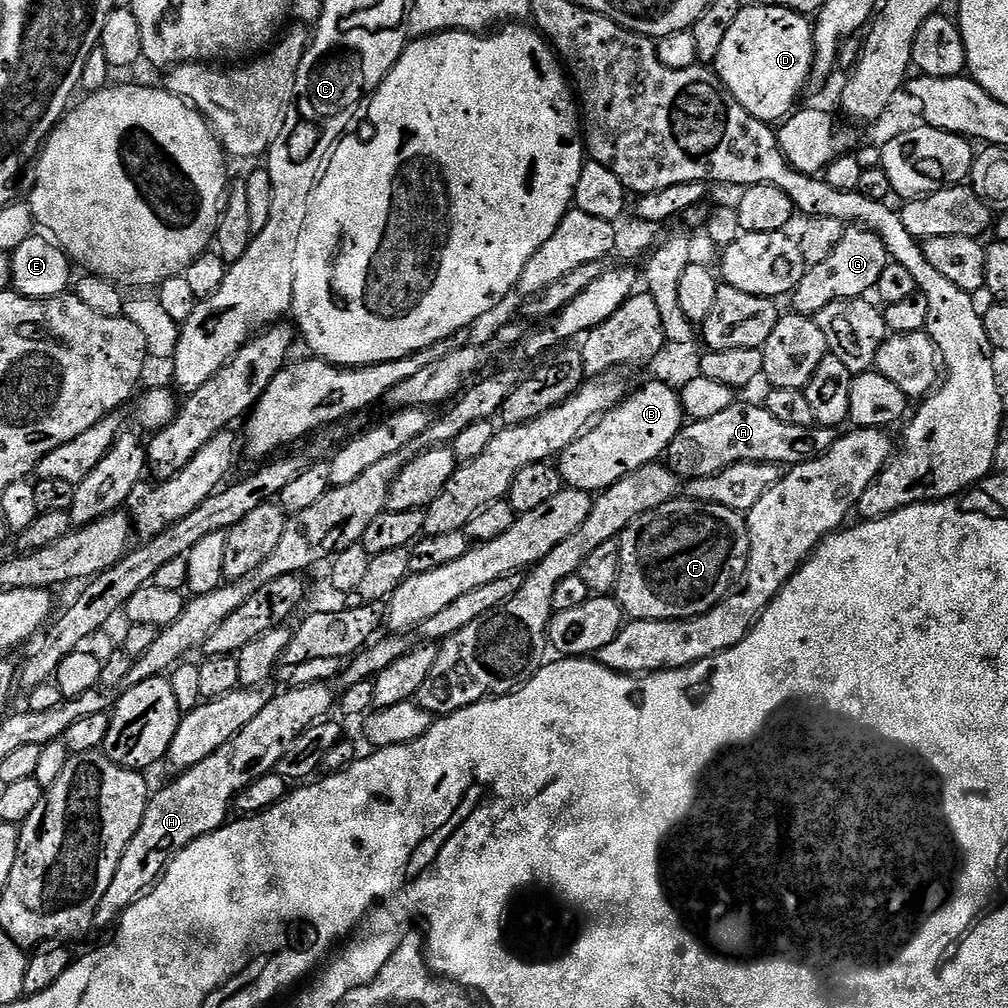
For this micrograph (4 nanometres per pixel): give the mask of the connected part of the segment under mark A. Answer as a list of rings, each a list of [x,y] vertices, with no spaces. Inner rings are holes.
[[[737,402],[722,410],[722,414],[714,414],[714,418],[685,423],[667,450],[666,463],[688,480],[713,476],[735,464],[795,466],[822,458],[831,450],[837,438],[837,429],[825,424],[790,426],[790,422],[774,418],[763,403]]]

